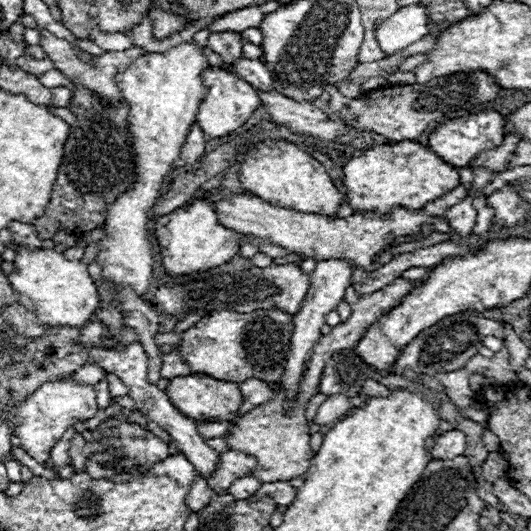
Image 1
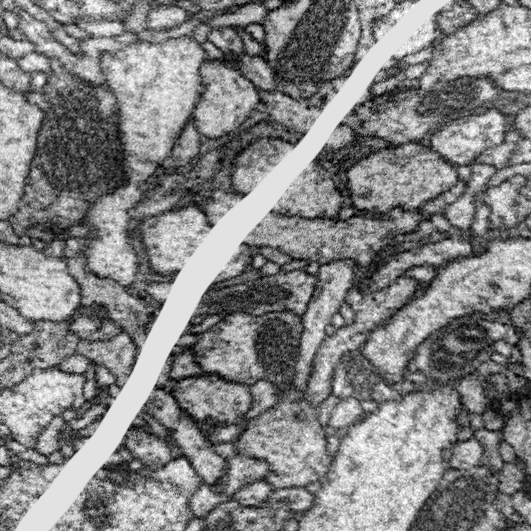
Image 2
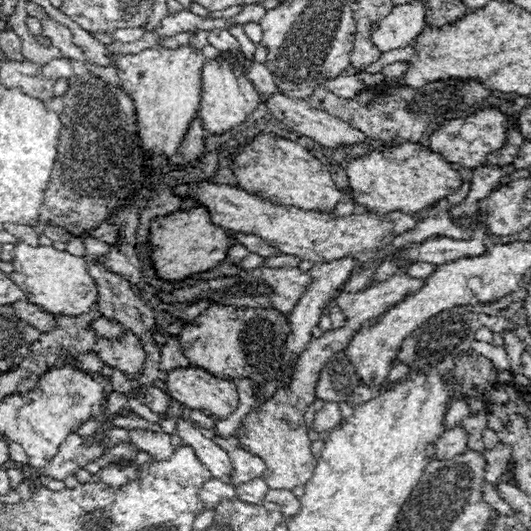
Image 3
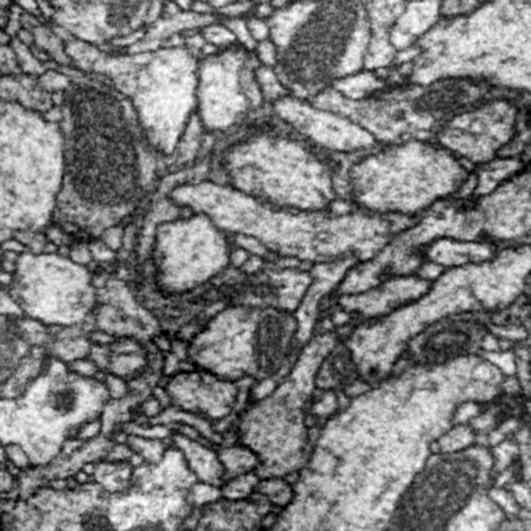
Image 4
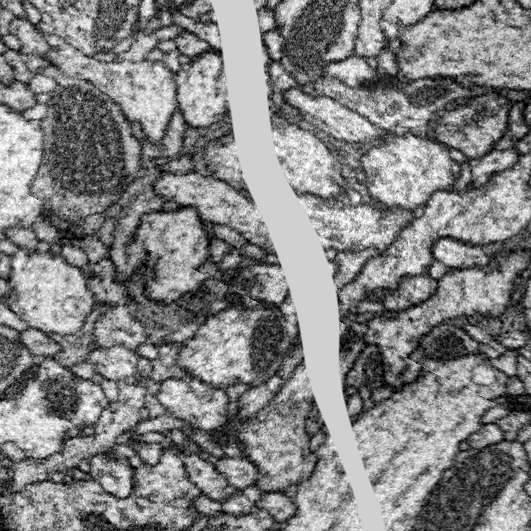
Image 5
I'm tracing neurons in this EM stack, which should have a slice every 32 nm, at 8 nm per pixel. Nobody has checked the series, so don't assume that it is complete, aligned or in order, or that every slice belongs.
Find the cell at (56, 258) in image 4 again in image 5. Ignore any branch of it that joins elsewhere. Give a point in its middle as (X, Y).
(44, 293)

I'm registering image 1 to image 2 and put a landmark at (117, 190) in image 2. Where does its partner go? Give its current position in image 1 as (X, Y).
(135, 191)

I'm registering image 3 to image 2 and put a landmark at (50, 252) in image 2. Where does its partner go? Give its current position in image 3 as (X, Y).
(69, 253)

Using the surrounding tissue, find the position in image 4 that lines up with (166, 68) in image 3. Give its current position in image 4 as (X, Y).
(162, 68)

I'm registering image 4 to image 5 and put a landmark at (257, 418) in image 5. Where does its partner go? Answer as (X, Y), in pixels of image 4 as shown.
(260, 409)

